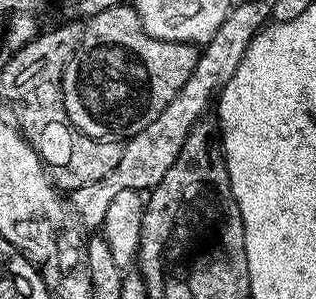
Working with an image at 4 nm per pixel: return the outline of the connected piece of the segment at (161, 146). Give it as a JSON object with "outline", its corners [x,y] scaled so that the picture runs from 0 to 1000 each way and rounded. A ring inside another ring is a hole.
{"outline":[[[481,425],[462,445],[443,445],[437,458],[405,468],[389,485],[389,515],[370,559],[358,559],[358,572],[345,572],[345,585],[332,585],[294,612],[269,612],[269,625],[234,632],[222,649],[218,672],[231,689],[241,729],[263,712],[332,712],[345,679],[380,639],[399,632],[475,639],[497,612],[509,612],[509,599],[522,599],[522,572],[535,572],[535,559],[547,559],[560,518],[573,518],[573,492],[585,492],[585,465],[595,448],[579,438],[554,445],[541,458],[541,475],[525,485],[503,462],[497,435],[500,428]]]}

